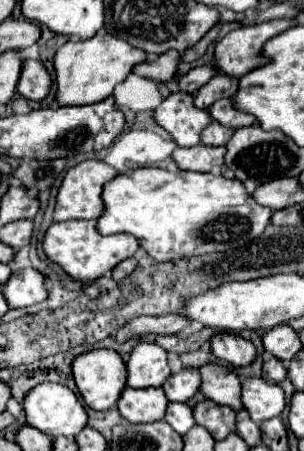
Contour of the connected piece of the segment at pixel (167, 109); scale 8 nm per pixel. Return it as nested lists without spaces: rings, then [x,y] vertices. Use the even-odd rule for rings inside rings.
[[[183,91],[171,93],[171,95],[155,109],[155,113],[153,113],[155,121],[157,121],[163,129],[167,129],[167,131],[171,133],[171,137],[175,139],[175,143],[177,143],[179,147],[199,145],[199,143],[201,143],[201,131],[211,123],[211,115],[207,113],[207,109],[195,107],[193,99],[195,99],[195,97],[193,97],[191,93],[183,93]]]

